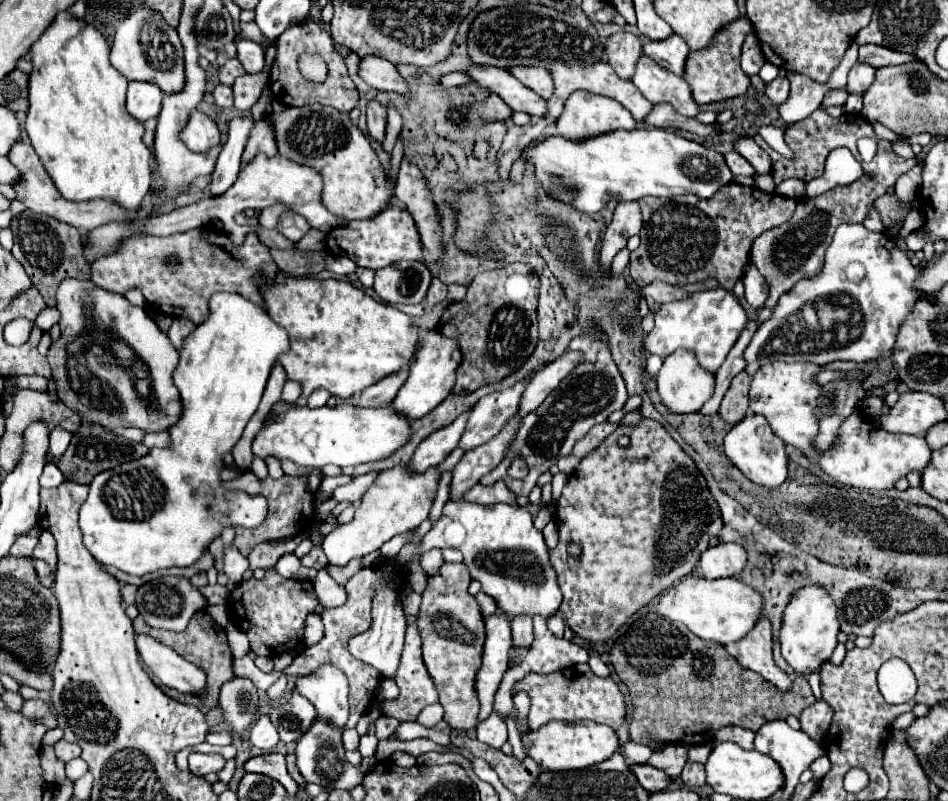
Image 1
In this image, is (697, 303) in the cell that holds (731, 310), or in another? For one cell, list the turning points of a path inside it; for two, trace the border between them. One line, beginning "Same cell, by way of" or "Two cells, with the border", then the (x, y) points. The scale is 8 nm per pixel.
Same cell, by way of (714, 310)

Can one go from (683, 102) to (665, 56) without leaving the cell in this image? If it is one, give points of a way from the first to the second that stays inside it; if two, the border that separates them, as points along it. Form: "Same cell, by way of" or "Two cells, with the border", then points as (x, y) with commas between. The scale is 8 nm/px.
Two cells, with the border (644, 55), (652, 58), (662, 68), (684, 77)

